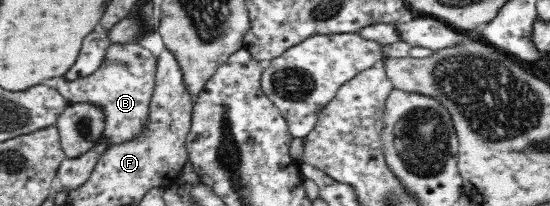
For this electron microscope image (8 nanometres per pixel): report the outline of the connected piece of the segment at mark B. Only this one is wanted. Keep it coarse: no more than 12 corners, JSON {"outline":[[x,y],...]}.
{"outline":[[112,44],[84,78],[58,77],[70,104],[105,113],[109,146],[147,125],[157,58]]}

